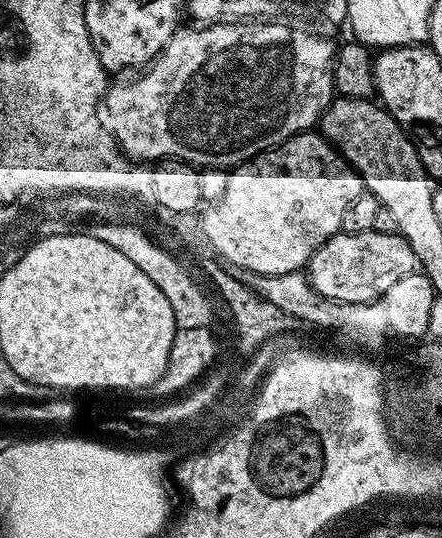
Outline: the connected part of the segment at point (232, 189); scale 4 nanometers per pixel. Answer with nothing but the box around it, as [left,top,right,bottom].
[201,130,364,273]

